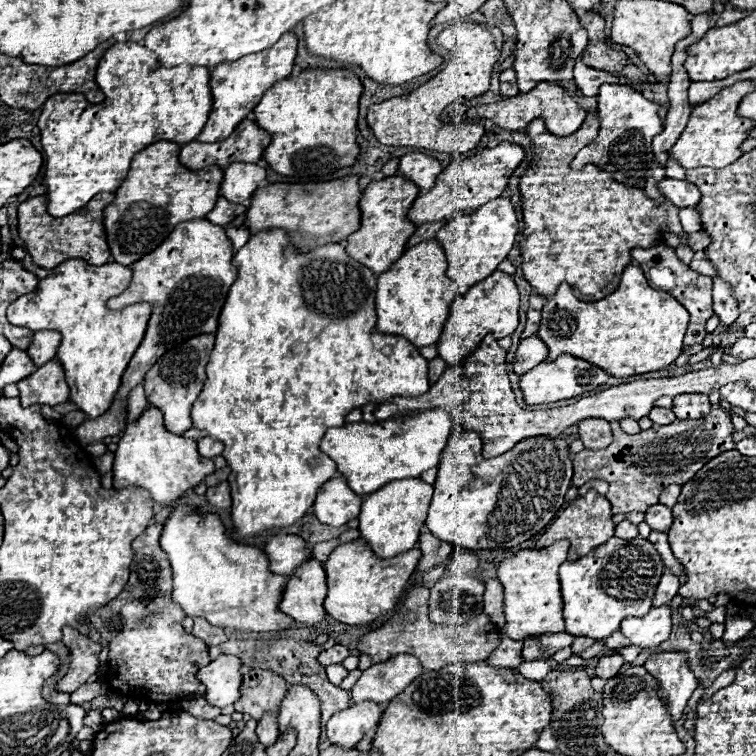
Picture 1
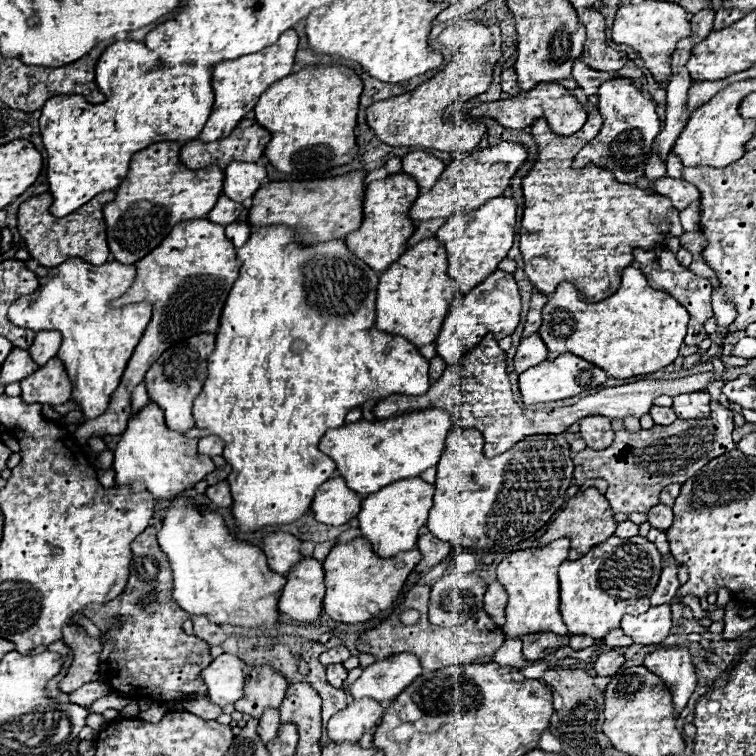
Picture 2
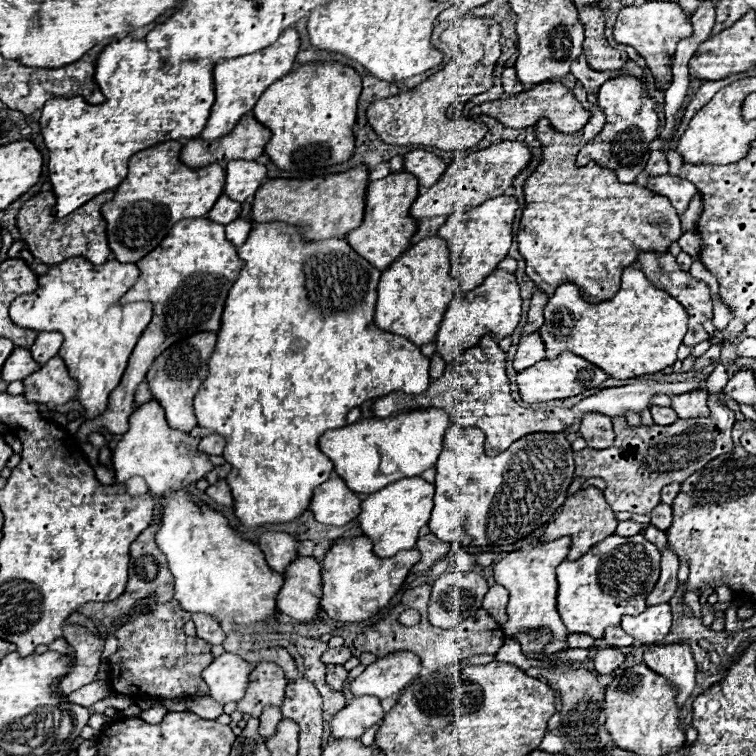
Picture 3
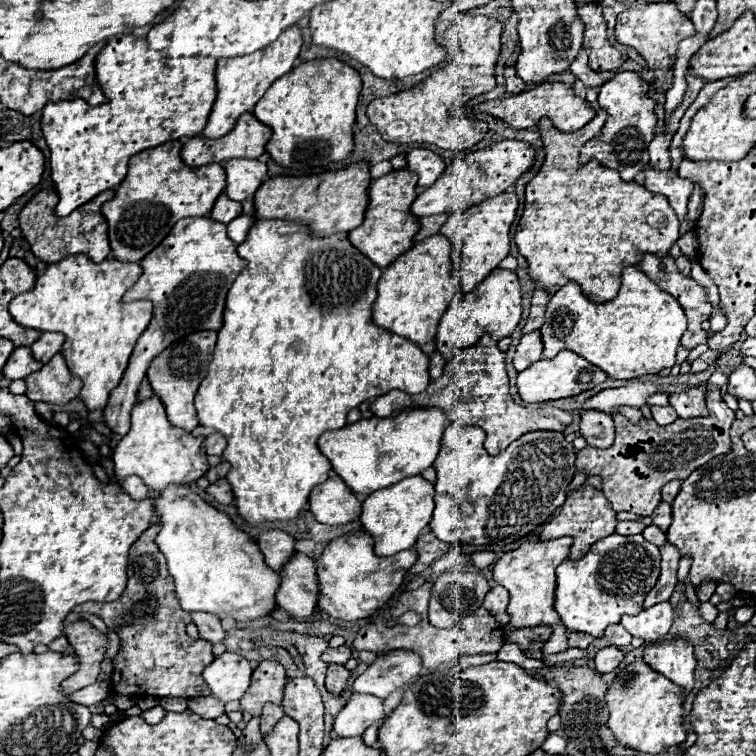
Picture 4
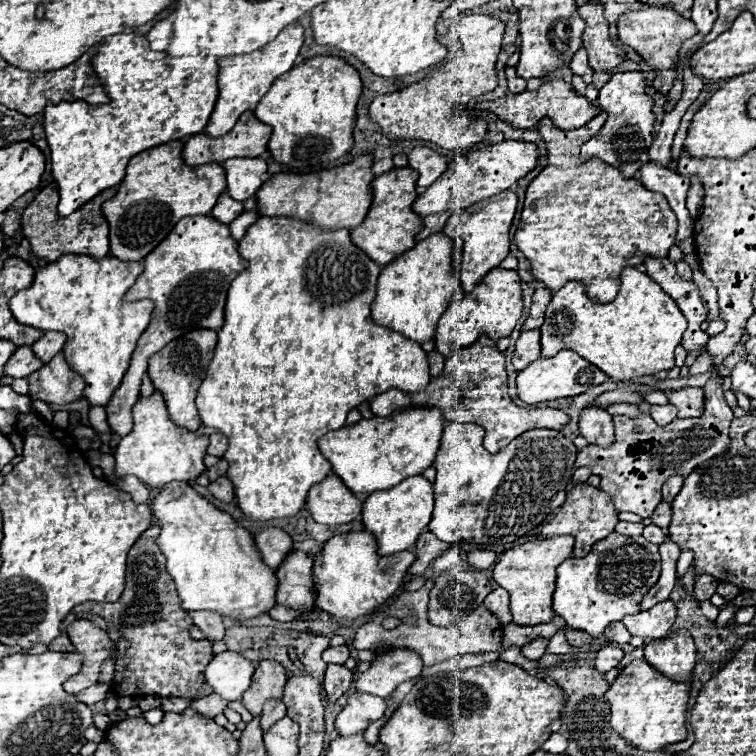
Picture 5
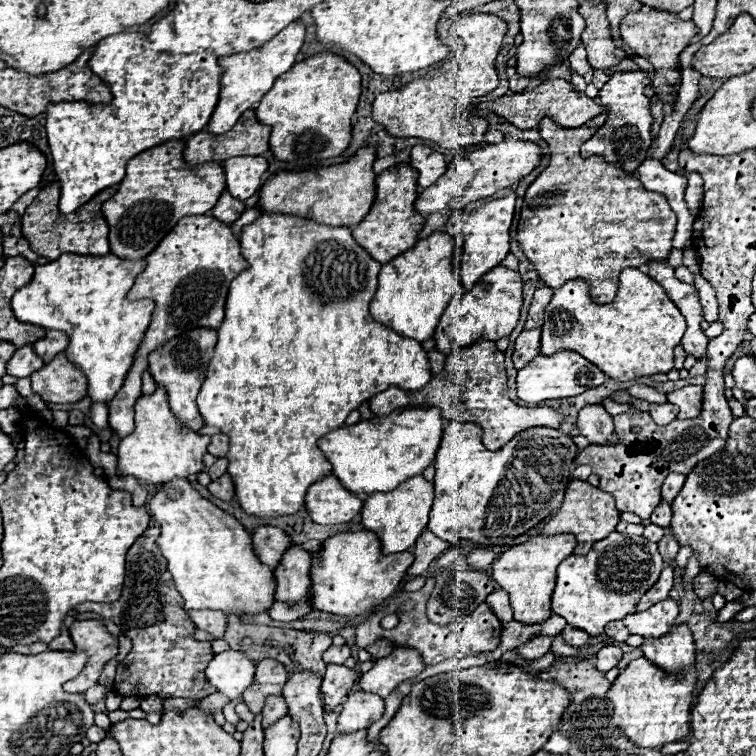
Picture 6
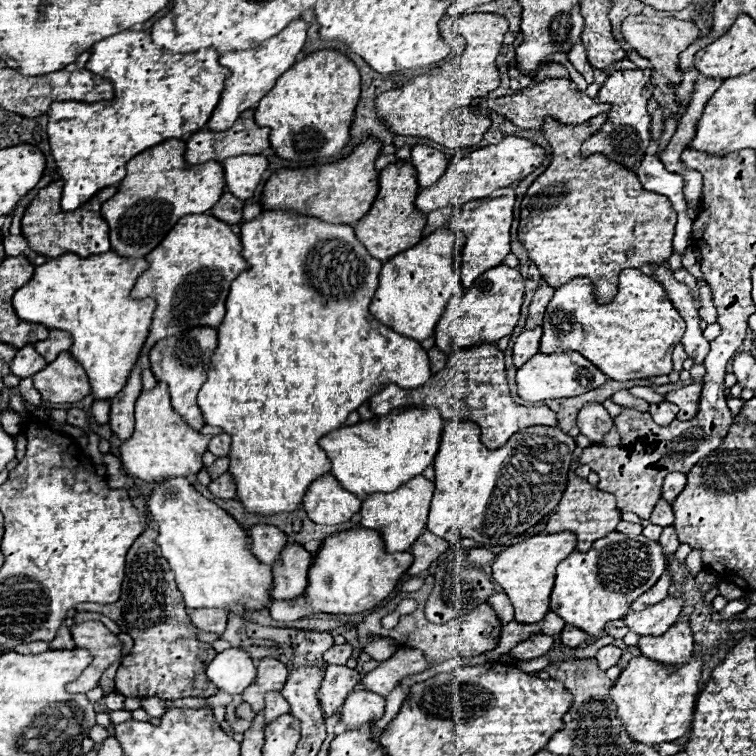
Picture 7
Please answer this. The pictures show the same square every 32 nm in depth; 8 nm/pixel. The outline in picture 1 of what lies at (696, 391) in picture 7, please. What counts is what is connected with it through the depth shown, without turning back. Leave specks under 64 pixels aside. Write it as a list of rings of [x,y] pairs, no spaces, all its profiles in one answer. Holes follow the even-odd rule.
[[[680,394],[674,398],[672,410],[680,420],[698,420],[710,414],[710,402],[706,394]]]

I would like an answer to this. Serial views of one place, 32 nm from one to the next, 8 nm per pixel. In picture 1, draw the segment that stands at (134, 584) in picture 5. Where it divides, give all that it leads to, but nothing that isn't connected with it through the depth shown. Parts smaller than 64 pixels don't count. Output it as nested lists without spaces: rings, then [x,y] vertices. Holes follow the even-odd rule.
[[[152,524],[132,542],[134,560],[130,566],[132,572],[128,584],[124,586],[122,594],[118,594],[106,606],[90,612],[88,616],[90,622],[102,634],[102,640],[110,644],[106,676],[108,676],[108,684],[114,690],[120,690],[124,694],[154,694],[160,700],[174,700],[188,694],[204,696],[206,688],[202,686],[202,682],[198,682],[196,674],[202,666],[208,666],[212,660],[208,656],[208,646],[202,640],[186,634],[182,628],[182,620],[186,618],[186,612],[176,602],[172,602],[172,570],[168,556],[162,552],[158,544],[160,532],[162,532],[162,524]]]

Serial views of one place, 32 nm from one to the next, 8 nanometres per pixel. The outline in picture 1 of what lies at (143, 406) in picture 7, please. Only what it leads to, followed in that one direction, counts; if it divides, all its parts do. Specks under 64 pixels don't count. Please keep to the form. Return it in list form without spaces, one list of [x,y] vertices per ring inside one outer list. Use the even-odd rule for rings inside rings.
[[[152,406],[142,412],[142,418],[138,418],[134,426],[126,426],[114,452],[114,488],[126,488],[130,484],[142,486],[152,494],[156,504],[174,502],[212,472],[214,462],[198,454],[196,440],[168,432],[164,428],[162,412]]]

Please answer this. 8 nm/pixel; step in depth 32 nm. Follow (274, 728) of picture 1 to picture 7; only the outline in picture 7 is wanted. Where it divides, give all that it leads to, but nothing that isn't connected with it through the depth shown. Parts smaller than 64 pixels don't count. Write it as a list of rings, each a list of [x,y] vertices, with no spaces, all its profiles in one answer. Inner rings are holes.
[[[266,694],[266,706],[264,706],[264,716],[266,716],[266,722],[272,722],[274,718],[282,716],[290,712],[290,706],[288,702],[282,698],[282,694]]]

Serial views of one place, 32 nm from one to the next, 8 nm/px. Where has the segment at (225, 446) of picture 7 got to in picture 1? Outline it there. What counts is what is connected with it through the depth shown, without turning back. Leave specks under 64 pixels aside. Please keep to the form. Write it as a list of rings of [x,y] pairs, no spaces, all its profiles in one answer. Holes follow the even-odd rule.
[[[206,436],[206,438],[200,438],[200,440],[198,440],[198,452],[200,452],[200,456],[214,458],[214,456],[220,456],[220,454],[222,454],[222,450],[224,450],[222,442],[218,442],[218,440],[210,438],[210,436]]]

